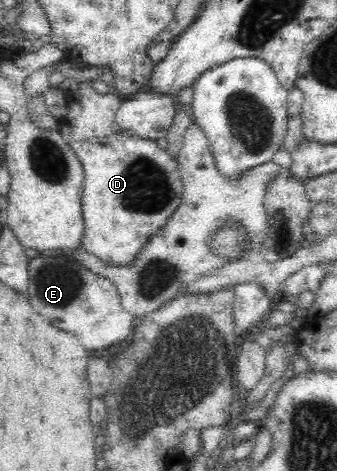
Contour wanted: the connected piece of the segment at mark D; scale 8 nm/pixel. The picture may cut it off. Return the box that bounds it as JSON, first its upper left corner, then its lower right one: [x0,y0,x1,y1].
[58,82,184,267]

